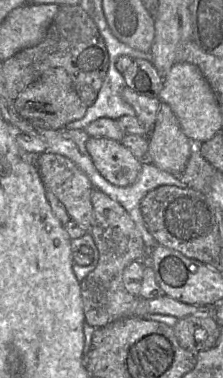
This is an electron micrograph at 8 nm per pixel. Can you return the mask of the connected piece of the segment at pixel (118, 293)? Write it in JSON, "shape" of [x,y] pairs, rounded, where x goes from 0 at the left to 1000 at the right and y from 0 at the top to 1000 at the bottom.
{"shape":[[[422,500],[408,540],[417,590],[404,619],[444,677],[430,706],[359,746],[359,780],[377,847],[430,870],[596,833],[623,786],[570,772],[547,743],[547,722],[583,696],[650,680],[650,648],[574,561],[525,532]]]}

